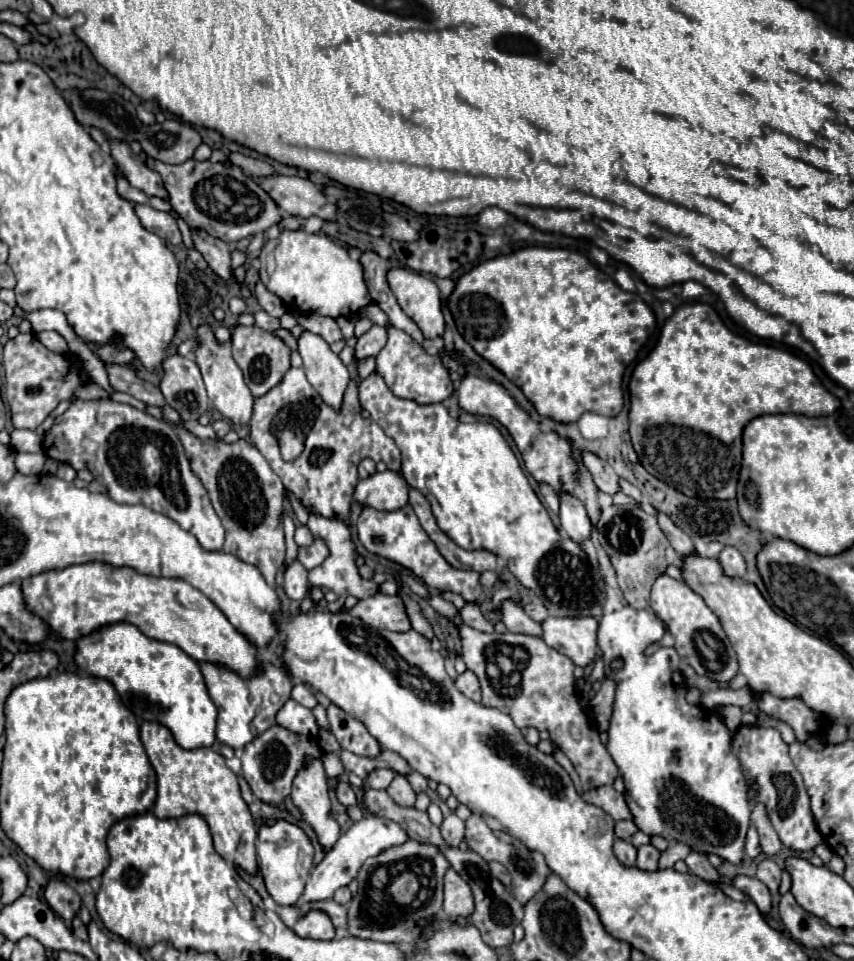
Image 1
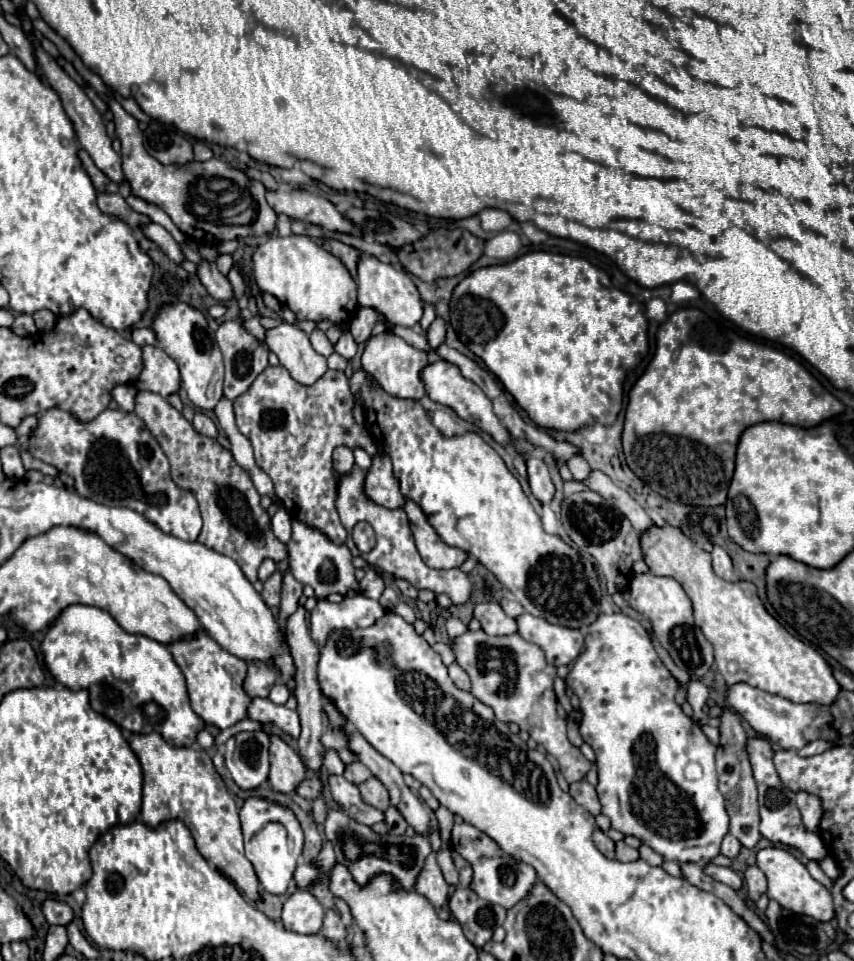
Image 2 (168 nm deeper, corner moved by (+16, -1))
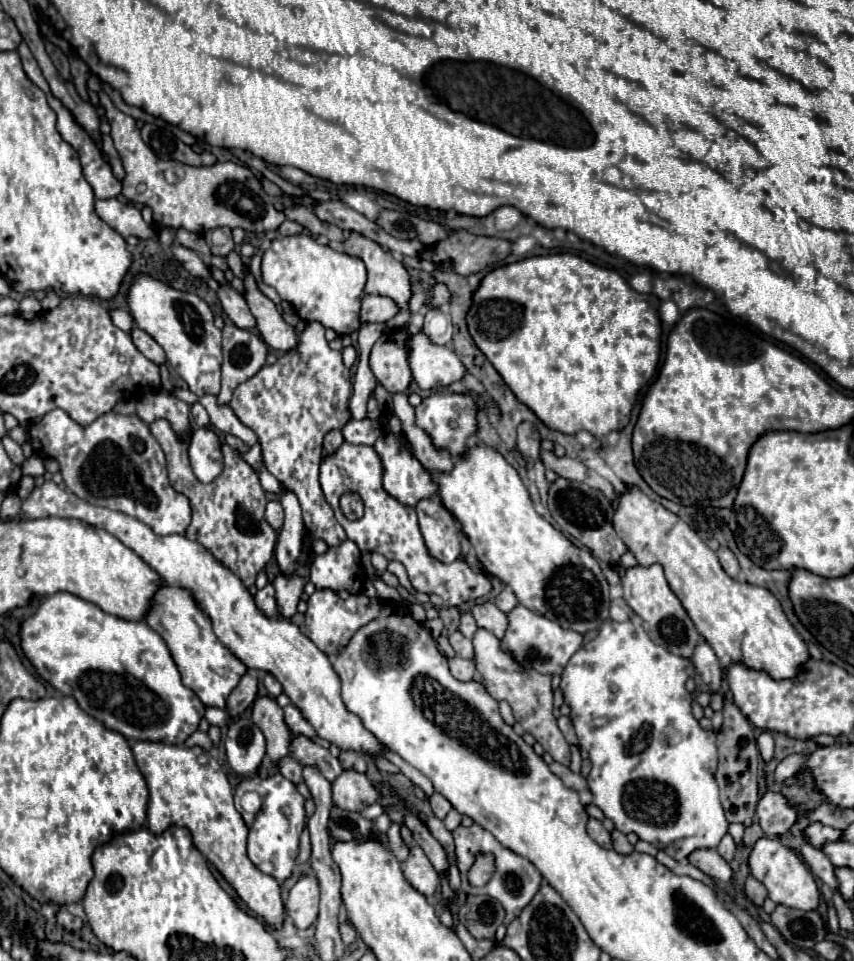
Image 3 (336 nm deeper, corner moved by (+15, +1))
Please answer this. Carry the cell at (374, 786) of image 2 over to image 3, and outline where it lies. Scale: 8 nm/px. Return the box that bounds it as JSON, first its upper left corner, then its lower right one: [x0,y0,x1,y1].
[333,771,379,811]

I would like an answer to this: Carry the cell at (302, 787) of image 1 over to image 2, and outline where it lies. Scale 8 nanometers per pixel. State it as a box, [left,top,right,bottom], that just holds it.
[270,735,306,793]

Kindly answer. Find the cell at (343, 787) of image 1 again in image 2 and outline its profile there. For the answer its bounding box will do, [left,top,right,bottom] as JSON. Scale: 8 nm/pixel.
[294,775,322,799]

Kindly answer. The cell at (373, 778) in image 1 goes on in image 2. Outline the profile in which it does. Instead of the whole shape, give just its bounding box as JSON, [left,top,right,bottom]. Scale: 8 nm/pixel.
[344,761,372,785]

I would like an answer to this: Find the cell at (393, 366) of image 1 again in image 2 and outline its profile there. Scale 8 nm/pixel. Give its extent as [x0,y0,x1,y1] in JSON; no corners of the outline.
[362,331,428,399]

